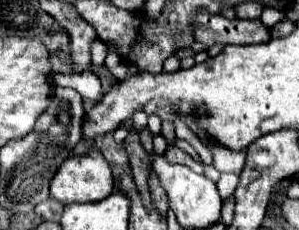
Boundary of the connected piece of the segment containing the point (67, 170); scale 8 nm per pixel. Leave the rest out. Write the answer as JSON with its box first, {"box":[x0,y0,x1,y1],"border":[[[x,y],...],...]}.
{"box":[51,148,115,204],"border":[[[95,148],[85,156],[71,154],[53,178],[51,196],[61,204],[73,202],[99,202],[105,200],[115,188],[113,174],[107,160]]]}

